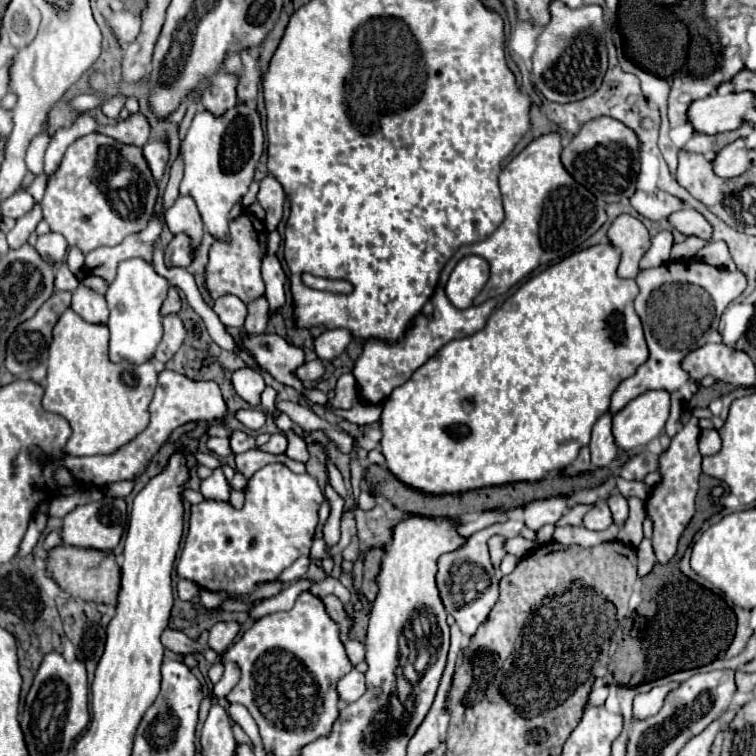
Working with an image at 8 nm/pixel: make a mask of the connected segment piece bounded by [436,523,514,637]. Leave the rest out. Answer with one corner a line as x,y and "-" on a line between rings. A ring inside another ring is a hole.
496,523
492,527
486,527
482,531
476,531
474,535
470,535
466,539
466,543
450,553
444,553
438,559
438,573
436,573
436,585
440,591
440,599
446,607
446,611
456,619
460,631
468,637
472,637
476,633
476,629
480,627
480,623
486,621
490,609
494,607
494,603
498,601
498,583
500,583
500,573
494,569
492,561
490,561
490,553
488,553
488,545
486,541
494,535
494,533
514,533
510,529
510,523
-
460,599
472,599
470,603
462,605

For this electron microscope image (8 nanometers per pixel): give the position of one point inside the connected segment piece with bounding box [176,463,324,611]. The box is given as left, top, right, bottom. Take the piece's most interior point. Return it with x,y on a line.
280,514

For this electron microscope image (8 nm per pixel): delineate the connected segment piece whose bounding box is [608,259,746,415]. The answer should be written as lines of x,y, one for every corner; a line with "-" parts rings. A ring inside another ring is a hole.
698,259
672,261
654,269
640,271
636,283
640,287
640,293
636,297
634,307
644,325
650,357
644,365
638,367
632,379
626,379
614,391
608,409
610,415
616,415
632,399
636,399
646,391
652,389
674,391
680,385
688,383
688,375
680,371
680,359
684,359
688,351
694,351
696,347
702,347
706,343
708,333
718,327
720,315
726,309
726,305
746,289
746,279
738,271
730,273
720,267
706,265

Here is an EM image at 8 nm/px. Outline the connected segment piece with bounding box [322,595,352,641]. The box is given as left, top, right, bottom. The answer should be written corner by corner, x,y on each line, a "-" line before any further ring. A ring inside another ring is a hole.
326,595
322,601
324,601
326,611
332,615
332,619
336,619
336,623
340,623
340,627
342,627
342,641
346,641
346,639
348,639
348,631
350,631
352,621
346,617
344,605
340,603
340,599
338,599
336,595

